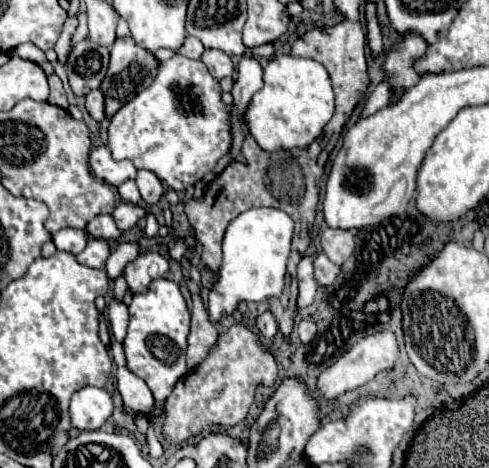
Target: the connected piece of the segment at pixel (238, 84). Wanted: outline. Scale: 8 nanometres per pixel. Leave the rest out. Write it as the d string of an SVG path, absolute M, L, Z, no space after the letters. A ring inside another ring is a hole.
M244 55L238 65L238 77L232 87L234 107L238 109L240 117L246 115L248 105L252 101L252 95L262 87L262 67L254 57Z

